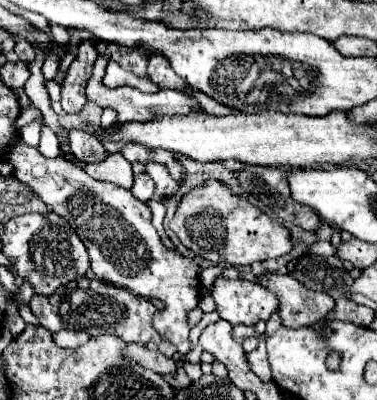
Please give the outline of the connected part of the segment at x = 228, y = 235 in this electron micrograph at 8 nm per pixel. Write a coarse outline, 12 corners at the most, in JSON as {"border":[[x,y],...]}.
{"border":[[220,180],[184,194],[170,228],[194,254],[246,266],[290,230]]}

